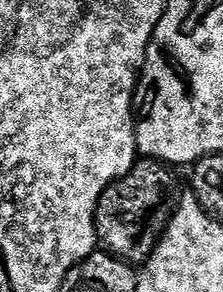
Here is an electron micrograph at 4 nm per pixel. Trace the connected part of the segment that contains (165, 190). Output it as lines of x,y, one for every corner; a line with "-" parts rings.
143,157
128,175
105,189
95,210
95,237
98,246
108,255
142,265
155,252
181,198
179,179
171,171
174,170
168,164

